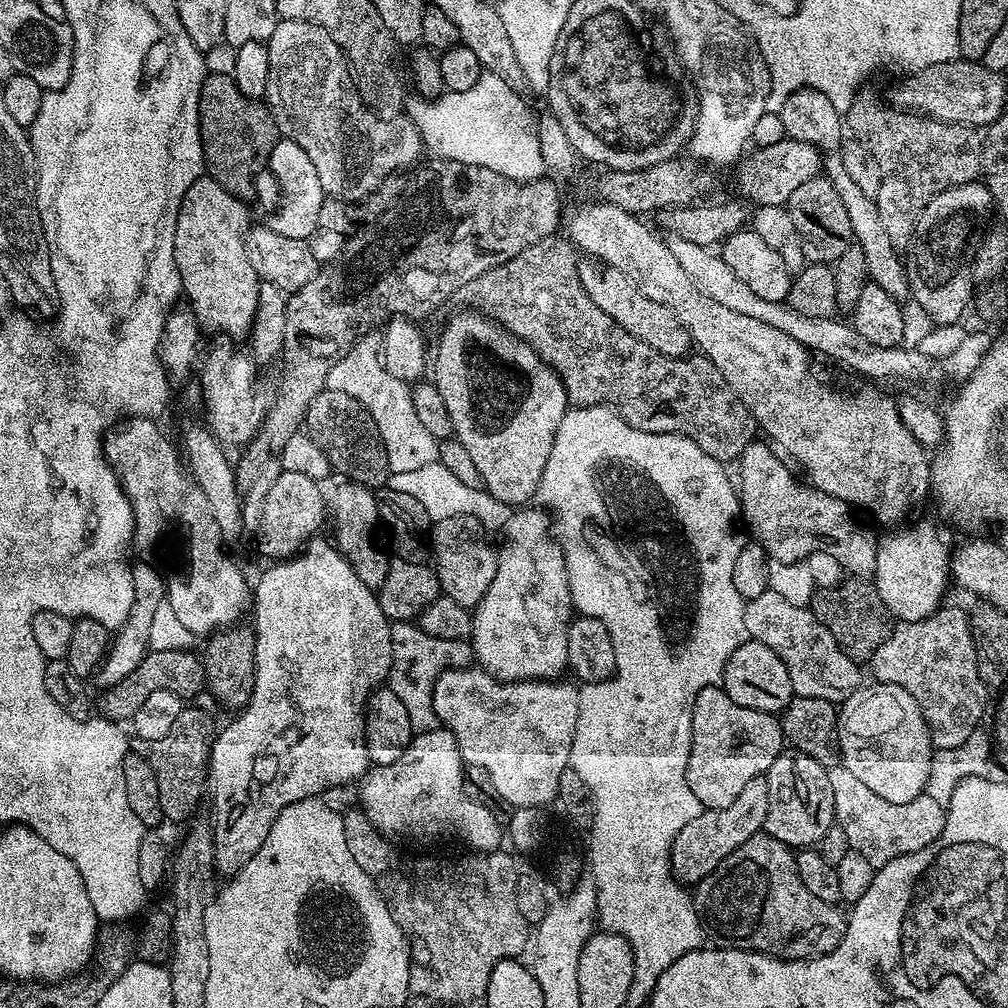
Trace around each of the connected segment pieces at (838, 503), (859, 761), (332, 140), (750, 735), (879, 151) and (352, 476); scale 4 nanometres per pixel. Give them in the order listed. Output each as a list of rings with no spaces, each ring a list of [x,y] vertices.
[[[767,443],[764,444],[748,444],[738,461],[740,511],[753,538],[772,555],[773,561],[782,564],[798,564],[812,558],[808,556],[815,552],[825,552],[848,571],[845,573],[856,578],[871,577],[876,571],[878,540],[868,533],[866,525],[860,524],[852,505],[817,488],[803,488],[792,477],[791,470],[779,460],[781,457]]]
[[[879,682],[865,683],[856,689],[850,698],[846,698],[838,708],[836,729],[840,745],[842,766],[862,782],[862,786],[874,790],[878,798],[886,798],[886,802],[914,802],[914,798],[925,795],[924,787],[932,765],[932,736],[928,732],[928,723],[924,721],[920,707],[902,690],[902,686],[882,684]]]
[[[281,19],[274,34],[266,41],[266,47],[267,95],[277,96],[274,112],[279,117],[279,131],[287,139],[298,142],[298,146],[302,146],[302,150],[310,154],[310,162],[314,162],[314,170],[318,170],[318,178],[322,178],[325,197],[345,202],[367,200],[370,193],[375,192],[389,176],[403,173],[408,170],[404,168],[411,169],[417,163],[415,160],[422,153],[420,133],[416,130],[384,132],[385,125],[369,111],[356,91],[344,51],[322,26],[301,20]]]
[[[723,687],[707,688],[698,693],[692,707],[692,745],[686,766],[686,782],[690,790],[694,790],[694,798],[698,798],[701,809],[725,808],[742,794],[748,783],[754,782],[754,778],[765,775],[774,758],[778,758],[785,748],[784,729],[773,713],[738,706],[724,693]]]
[[[857,95],[844,120],[850,133],[862,146],[866,146],[874,154],[878,170],[882,174],[882,183],[878,194],[874,197],[881,215],[882,226],[889,235],[890,243],[899,252],[907,251],[912,240],[918,218],[922,210],[940,193],[960,185],[975,183],[983,168],[981,166],[981,150],[983,137],[973,125],[943,123],[919,113],[908,113],[901,109],[876,102],[872,96]]]
[[[324,387],[310,402],[304,415],[303,431],[326,454],[329,465],[336,468],[351,483],[379,490],[387,485],[389,478],[386,446],[370,418],[370,414],[350,394]]]

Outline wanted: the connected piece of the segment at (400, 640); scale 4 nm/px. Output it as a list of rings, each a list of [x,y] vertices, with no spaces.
[[[411,621],[391,623],[391,668],[386,686],[401,699],[413,731],[428,731],[437,725],[433,710],[433,686],[441,673],[447,668],[467,668],[473,660],[468,640],[434,638]]]

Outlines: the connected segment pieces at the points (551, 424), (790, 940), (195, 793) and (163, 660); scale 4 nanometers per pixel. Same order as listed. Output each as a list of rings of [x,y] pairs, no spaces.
[[[483,314],[472,315],[476,316],[452,316],[449,318],[448,325],[445,326],[444,333],[441,334],[440,341],[436,344],[436,377],[434,377],[434,383],[439,394],[442,394],[443,401],[446,402],[447,413],[450,414],[450,420],[453,422],[454,439],[462,442],[462,446],[466,446],[471,461],[474,462],[474,466],[478,466],[478,474],[482,474],[484,491],[492,496],[497,505],[516,504],[512,506],[524,506],[531,501],[528,500],[531,496],[533,499],[539,493],[542,470],[546,470],[546,458],[550,458],[550,446],[554,446],[554,434],[558,434],[558,422],[562,422],[562,418],[568,413],[570,407],[568,395],[556,371],[526,342],[511,336],[495,320],[490,320]]]
[[[761,830],[730,854],[694,888],[696,912],[704,931],[722,948],[761,952],[780,960],[809,960],[840,945],[847,915],[837,905],[822,902],[798,878],[793,849]]]
[[[185,706],[174,721],[174,726],[170,726],[170,731],[163,738],[152,741],[150,759],[154,778],[158,778],[158,802],[162,806],[165,821],[193,819],[191,816],[196,812],[196,803],[200,795],[206,792],[208,755],[217,731],[218,724],[212,721],[210,713]]]
[[[152,650],[148,655],[134,666],[134,670],[122,682],[118,682],[112,688],[104,688],[100,696],[99,715],[105,720],[113,722],[128,722],[134,714],[138,714],[138,706],[150,698],[150,694],[158,690],[170,690],[182,698],[196,696],[205,687],[204,666],[199,655],[189,650]]]

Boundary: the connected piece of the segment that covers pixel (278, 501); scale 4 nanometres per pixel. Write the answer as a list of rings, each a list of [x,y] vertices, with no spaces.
[[[281,471],[279,478],[274,482],[270,492],[266,495],[263,503],[260,526],[256,544],[264,556],[269,556],[269,561],[279,562],[288,560],[303,549],[309,540],[317,535],[320,523],[326,520],[326,496],[320,493],[321,485],[317,481],[306,478],[306,474],[294,474],[293,472]]]

